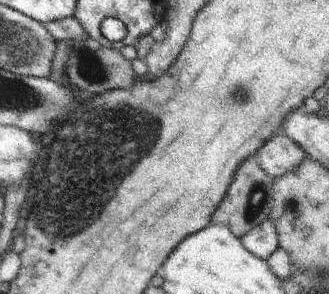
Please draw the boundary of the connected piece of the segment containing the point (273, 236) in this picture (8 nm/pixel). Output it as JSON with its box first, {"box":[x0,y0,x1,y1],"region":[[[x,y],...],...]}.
{"box":[240,220,279,261],"region":[[[270,220],[264,221],[240,239],[250,254],[264,261],[270,258],[270,255],[279,247],[277,228]]]}

